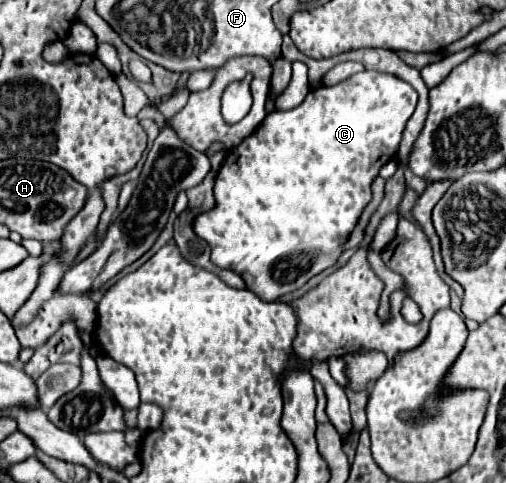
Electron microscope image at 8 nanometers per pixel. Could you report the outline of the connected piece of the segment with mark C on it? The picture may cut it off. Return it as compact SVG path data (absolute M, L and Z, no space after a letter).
M361 71L337 85L331 87L323 87L323 89L313 89L309 91L309 95L305 97L305 101L289 111L273 111L265 117L265 121L247 137L243 139L239 145L231 147L227 151L227 157L215 177L215 185L213 185L213 195L215 195L215 209L209 209L207 213L201 213L195 217L193 223L193 231L196 235L211 245L211 261L215 265L219 265L221 269L231 269L235 273L239 273L249 291L253 291L255 295L259 295L265 301L275 301L285 293L297 291L299 287L303 287L311 277L315 277L317 273L325 271L327 267L333 267L339 257L341 257L341 247L343 243L349 239L351 231L355 229L365 205L371 201L371 183L379 177L379 169L393 159L393 155L399 151L399 143L401 143L401 135L403 129L409 121L409 117L413 115L417 107L417 91L405 83L403 79L389 75L389 73L379 73L379 71Z

